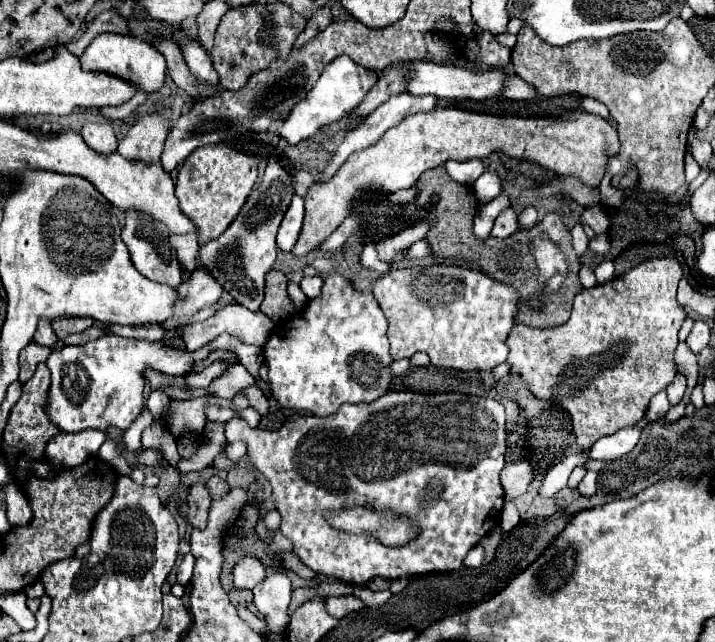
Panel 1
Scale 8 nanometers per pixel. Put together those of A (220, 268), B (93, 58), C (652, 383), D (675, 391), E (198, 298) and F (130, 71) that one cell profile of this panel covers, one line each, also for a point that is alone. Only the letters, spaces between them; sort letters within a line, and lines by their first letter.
A
B F
C
D
E

